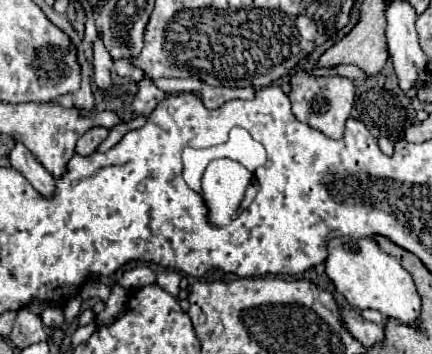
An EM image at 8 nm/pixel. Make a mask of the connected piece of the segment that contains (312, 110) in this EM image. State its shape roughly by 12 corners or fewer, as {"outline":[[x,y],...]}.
{"outline":[[296,67],[288,97],[296,119],[344,135],[354,81]]}

